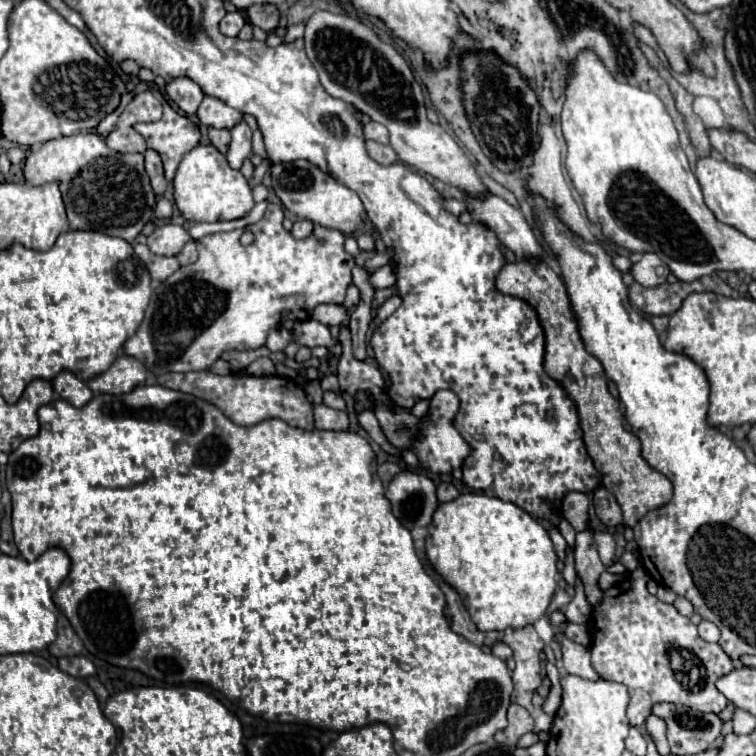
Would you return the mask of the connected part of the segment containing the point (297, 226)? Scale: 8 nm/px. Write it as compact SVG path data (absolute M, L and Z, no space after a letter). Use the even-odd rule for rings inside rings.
M296 221L292 227L292 235L296 239L306 239L308 235L312 235L312 229L314 229L314 225L310 221Z

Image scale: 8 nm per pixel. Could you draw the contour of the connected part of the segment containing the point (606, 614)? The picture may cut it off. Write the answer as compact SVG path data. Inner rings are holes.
M642 567L630 573L630 589L612 599L610 593L604 595L604 601L592 611L590 619L592 629L592 667L606 679L624 683L630 691L628 705L628 723L632 727L644 725L650 715L650 707L660 701L682 703L696 711L720 713L728 699L716 689L716 679L728 675L734 669L730 657L722 651L718 643L706 643L698 637L696 625L688 617L680 615L674 605L666 605L650 595L646 589L646 573ZM670 649L690 651L702 665L700 671L688 673L688 679L678 679L676 671L670 667Z

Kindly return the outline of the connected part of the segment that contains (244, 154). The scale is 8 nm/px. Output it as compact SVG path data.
M246 121L236 123L236 127L230 129L232 133L232 141L230 141L230 149L226 153L230 167L240 169L242 161L250 157L252 151L252 129L246 125Z

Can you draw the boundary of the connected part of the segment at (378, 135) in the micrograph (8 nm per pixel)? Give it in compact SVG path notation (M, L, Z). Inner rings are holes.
M370 121L368 125L364 125L364 137L378 143L388 143L388 129L376 121Z

